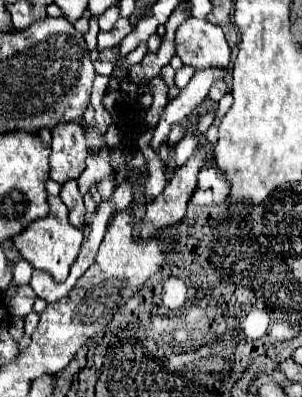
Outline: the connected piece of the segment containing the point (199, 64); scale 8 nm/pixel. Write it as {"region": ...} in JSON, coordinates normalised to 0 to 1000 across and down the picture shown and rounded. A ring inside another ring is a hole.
{"region":[[[626,43],[593,63],[579,134],[639,174],[758,174],[765,123],[745,88],[725,63],[705,63],[685,48]]]}

